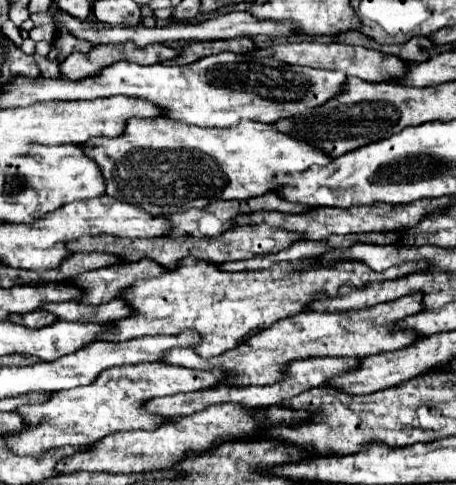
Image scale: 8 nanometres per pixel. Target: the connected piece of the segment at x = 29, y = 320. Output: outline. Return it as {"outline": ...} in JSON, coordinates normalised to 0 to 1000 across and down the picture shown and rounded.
{"outline":[[[70,641],[70,645],[57,645],[57,649],[22,649],[18,662],[35,666],[35,670],[53,670],[53,674],[83,678],[83,674],[101,674],[101,670],[118,666],[123,658],[105,641]]]}

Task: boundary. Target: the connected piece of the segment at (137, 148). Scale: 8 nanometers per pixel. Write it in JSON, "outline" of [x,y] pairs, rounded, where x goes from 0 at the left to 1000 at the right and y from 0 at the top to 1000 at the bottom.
{"outline":[[[364,241],[281,245],[276,270],[268,278],[250,287],[202,282],[175,303],[219,344],[237,406],[298,423],[333,443],[373,443],[421,427],[443,431],[456,419],[487,410],[548,410],[557,402],[575,402],[601,390],[601,357],[654,357],[662,348],[675,348],[680,340],[724,336],[724,324],[706,320],[706,311],[689,311],[684,303],[671,303],[671,295],[654,295],[632,278],[605,274],[596,258],[557,249],[531,249],[518,262],[478,266],[377,254],[377,245]]]}

